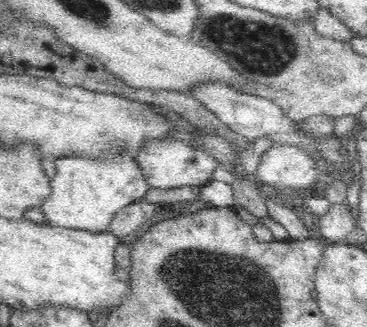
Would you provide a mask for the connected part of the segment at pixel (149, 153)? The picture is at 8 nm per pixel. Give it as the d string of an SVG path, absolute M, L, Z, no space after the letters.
M170 138L144 141L144 147L136 155L136 161L142 174L146 176L150 188L156 187L156 189L174 189L174 187L184 187L184 185L201 187L213 179L212 173L221 165L217 159L207 153L196 151L186 141Z

